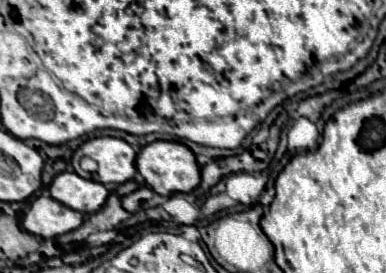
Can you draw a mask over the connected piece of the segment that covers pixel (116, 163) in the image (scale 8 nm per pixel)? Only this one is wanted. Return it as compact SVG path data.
M96 137L82 143L74 151L72 167L84 177L84 171L80 169L82 157L92 157L98 163L98 173L94 173L94 179L108 187L126 183L136 173L136 151L126 141L116 137Z

